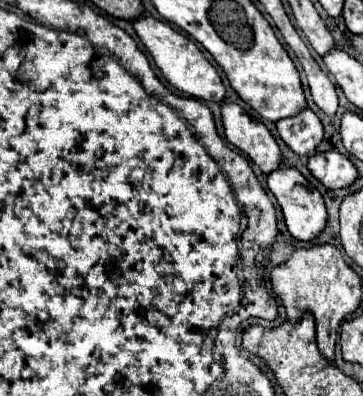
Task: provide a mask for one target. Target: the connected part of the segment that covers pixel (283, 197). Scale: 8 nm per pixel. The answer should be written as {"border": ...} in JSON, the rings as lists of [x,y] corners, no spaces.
{"border":[[[280,167],[272,173],[268,173],[266,183],[284,213],[284,219],[286,219],[286,225],[288,225],[288,231],[292,237],[296,237],[300,241],[310,241],[324,229],[324,225],[326,225],[324,199],[316,187],[308,185],[306,177],[296,167]]]}

